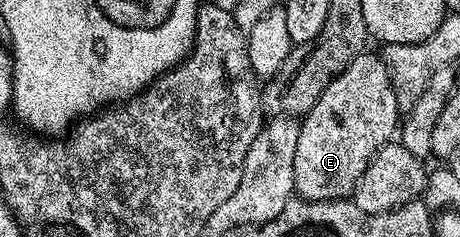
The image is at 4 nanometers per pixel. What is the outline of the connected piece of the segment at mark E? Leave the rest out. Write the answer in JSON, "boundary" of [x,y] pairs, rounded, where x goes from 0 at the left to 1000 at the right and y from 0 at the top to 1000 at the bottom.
{"boundary":[[[807,219],[778,232],[691,405],[683,456],[659,485],[648,624],[639,624],[641,814],[685,852],[763,840],[809,662],[854,595],[872,498],[833,241]]]}

